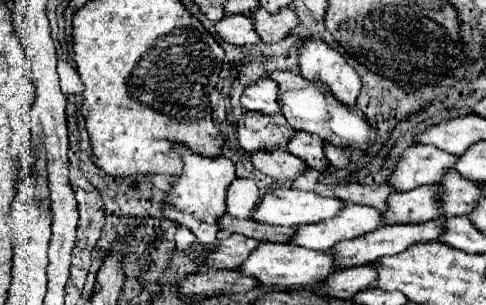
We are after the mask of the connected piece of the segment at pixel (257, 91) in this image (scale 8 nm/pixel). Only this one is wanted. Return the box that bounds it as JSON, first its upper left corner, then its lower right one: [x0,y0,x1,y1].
[242,78,282,114]

